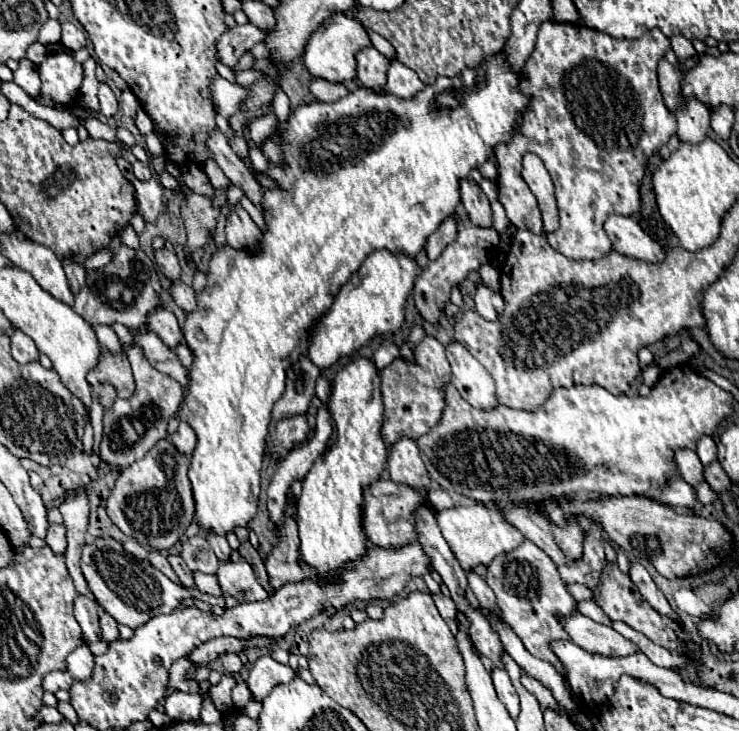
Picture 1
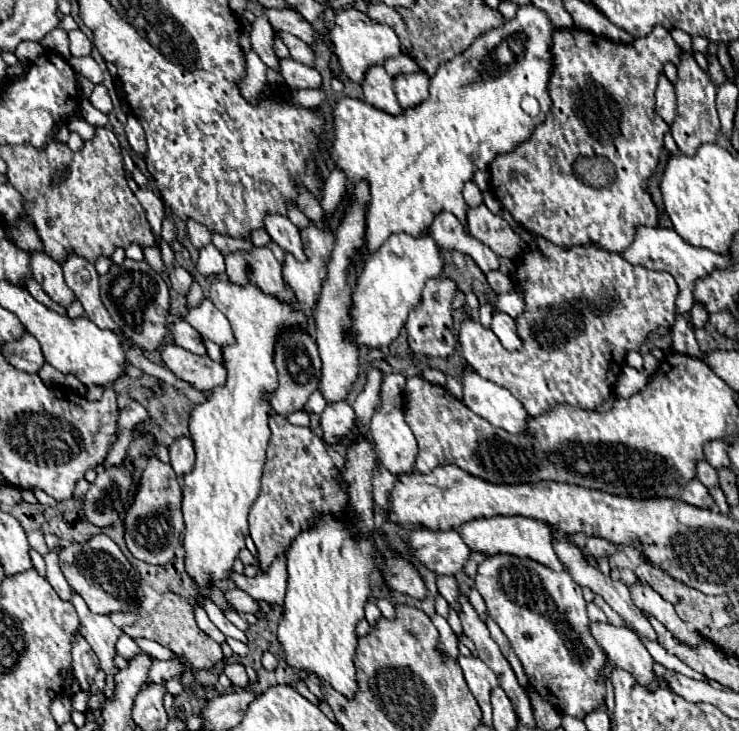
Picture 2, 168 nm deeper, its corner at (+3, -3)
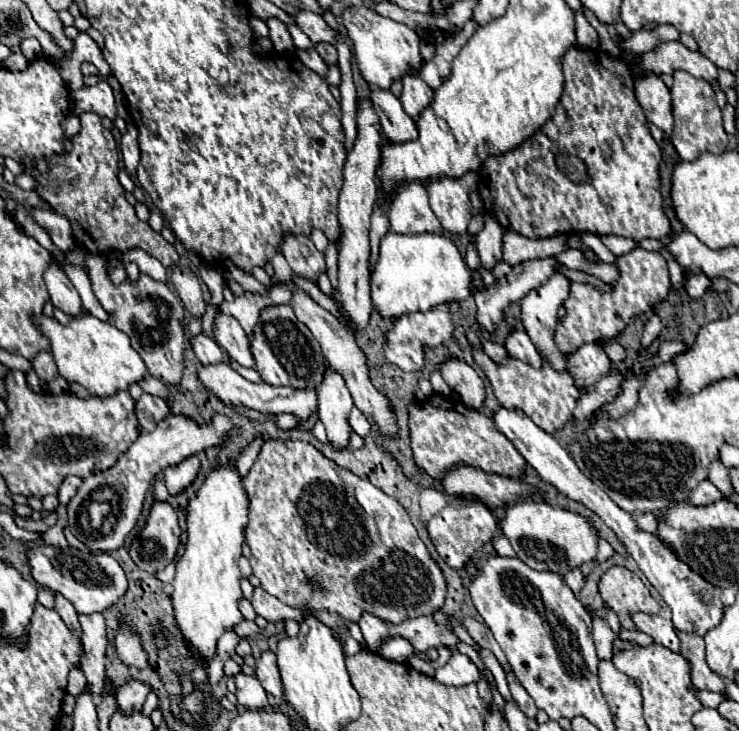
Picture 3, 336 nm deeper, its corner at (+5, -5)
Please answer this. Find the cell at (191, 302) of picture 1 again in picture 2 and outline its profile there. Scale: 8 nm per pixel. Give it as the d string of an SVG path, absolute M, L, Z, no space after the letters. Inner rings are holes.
M204 298L194 308L188 308L186 322L192 328L196 328L204 338L216 342L218 346L230 344L230 340L234 340L228 318L218 308L214 308L214 304L208 298Z

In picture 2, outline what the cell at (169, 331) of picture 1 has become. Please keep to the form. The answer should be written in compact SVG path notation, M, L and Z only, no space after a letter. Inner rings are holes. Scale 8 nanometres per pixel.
M178 318L176 322L172 322L170 326L170 332L172 332L172 338L174 338L174 344L192 352L192 354L200 354L200 356L206 356L206 348L202 346L200 342L200 334L182 318Z

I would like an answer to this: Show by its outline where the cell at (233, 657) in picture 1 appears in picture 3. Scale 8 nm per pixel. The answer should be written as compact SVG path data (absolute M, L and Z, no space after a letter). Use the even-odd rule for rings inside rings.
M238 674L234 676L236 680L236 698L238 704L246 706L246 708L268 708L268 696L266 690L262 688L262 684L248 674Z

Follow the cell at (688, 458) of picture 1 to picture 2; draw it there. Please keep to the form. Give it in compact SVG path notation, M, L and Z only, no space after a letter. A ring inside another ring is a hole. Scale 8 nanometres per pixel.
M704 460L696 464L696 478L698 478L706 488L718 486L718 474L716 474L716 470L714 470L710 464L706 464Z

